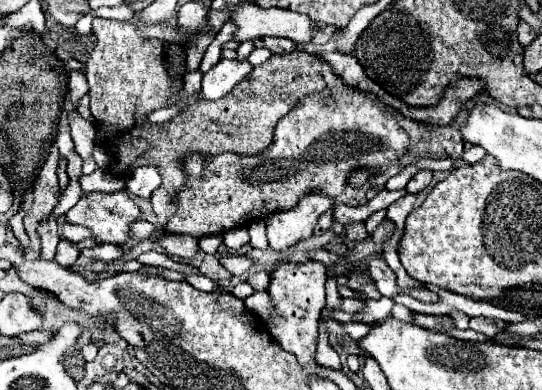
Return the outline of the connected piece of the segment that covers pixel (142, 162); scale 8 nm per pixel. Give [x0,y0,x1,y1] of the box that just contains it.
[86,18,326,224]

